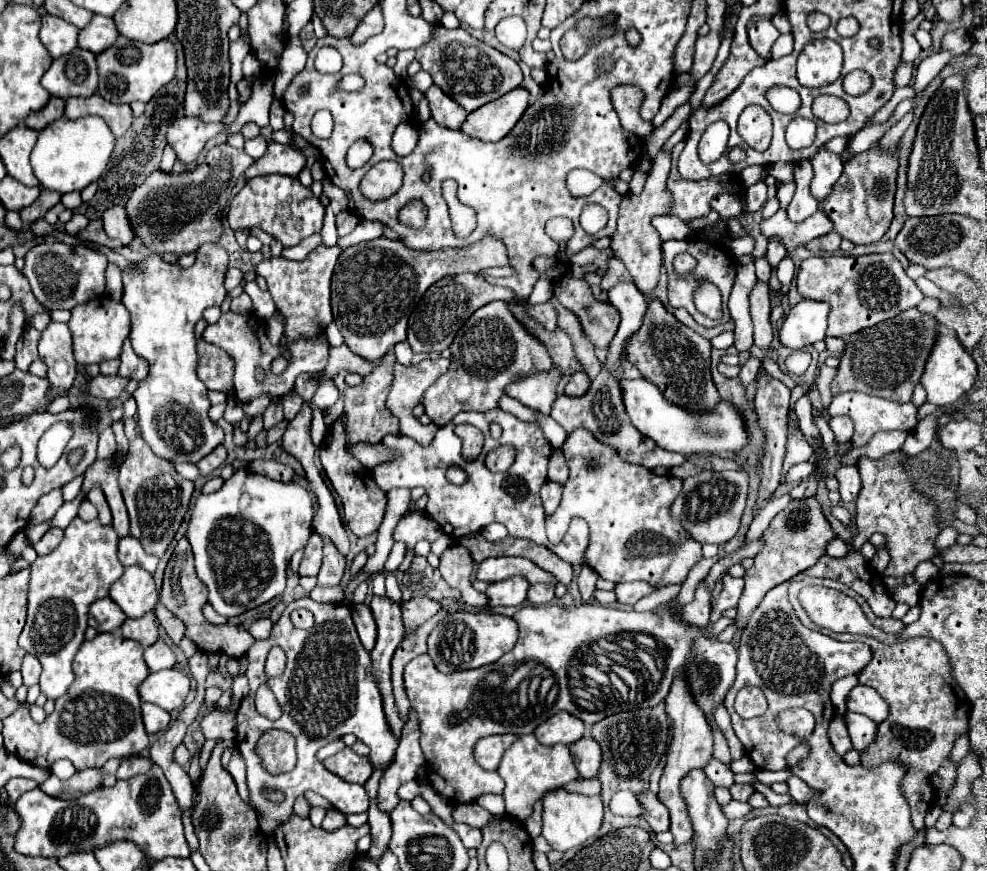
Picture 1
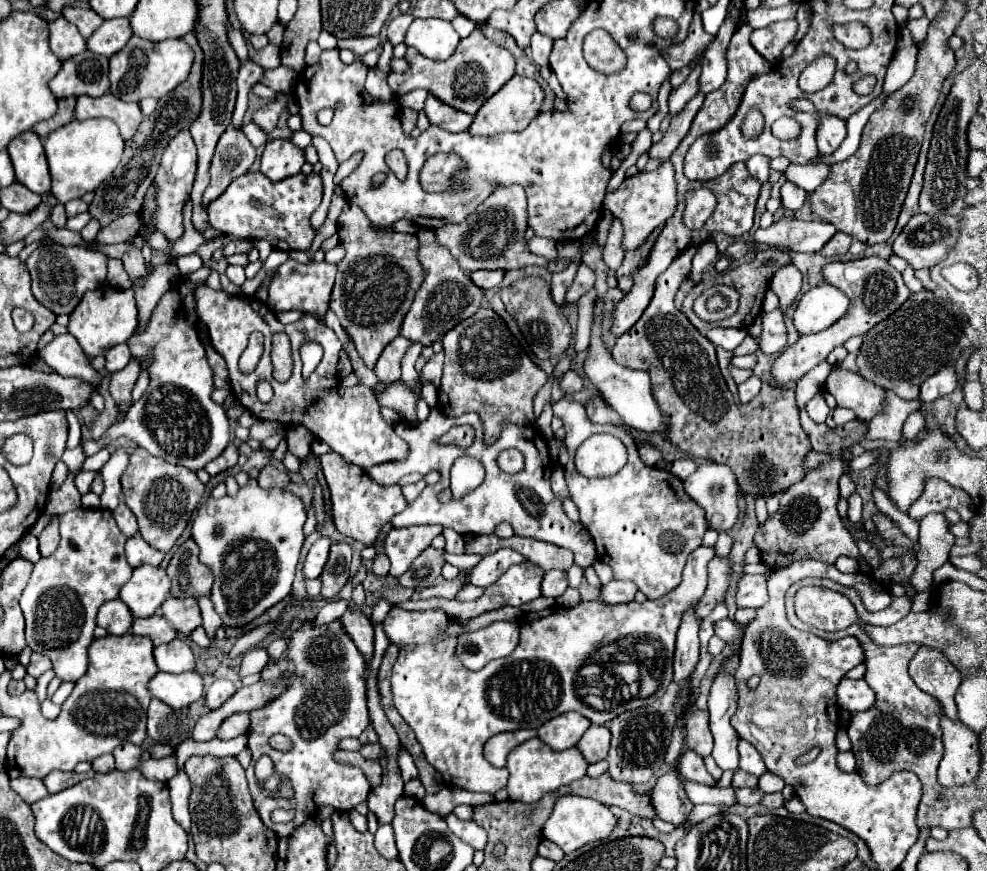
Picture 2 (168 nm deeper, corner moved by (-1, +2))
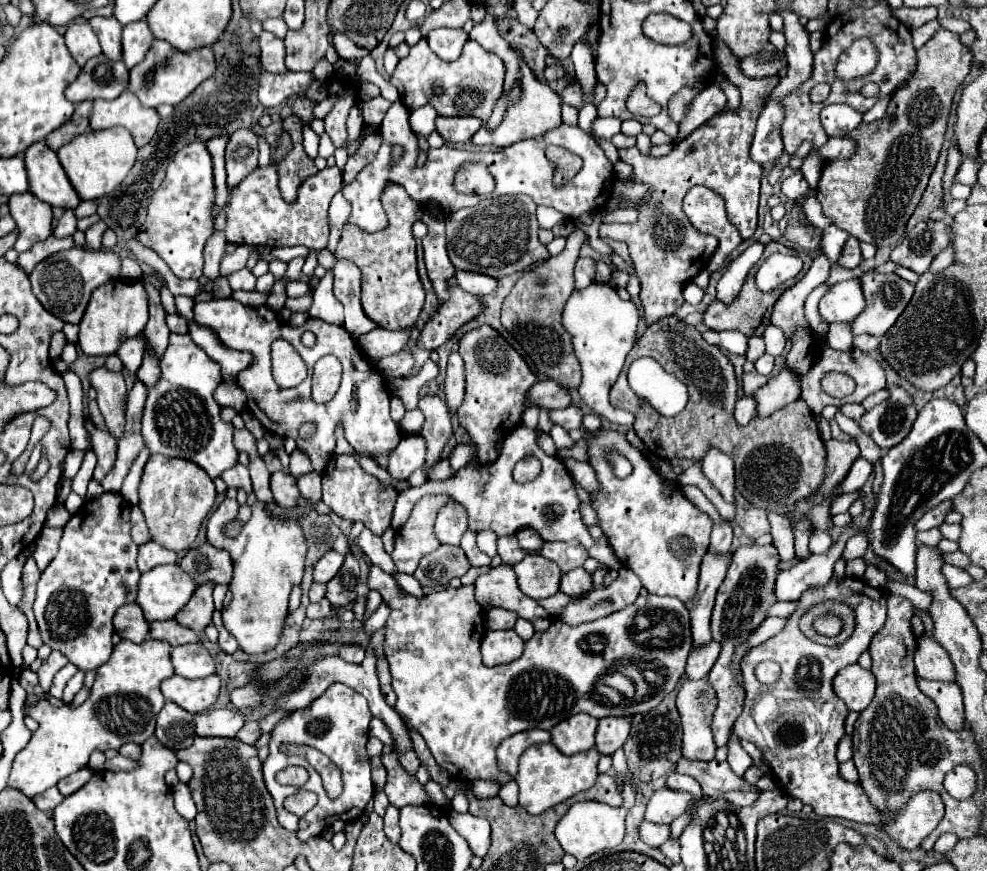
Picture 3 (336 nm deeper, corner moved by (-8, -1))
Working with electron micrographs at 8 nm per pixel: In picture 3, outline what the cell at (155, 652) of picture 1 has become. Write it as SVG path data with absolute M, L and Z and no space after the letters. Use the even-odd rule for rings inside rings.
M185 644L177 646L171 652L171 662L175 674L183 678L205 678L215 672L215 660L203 644Z

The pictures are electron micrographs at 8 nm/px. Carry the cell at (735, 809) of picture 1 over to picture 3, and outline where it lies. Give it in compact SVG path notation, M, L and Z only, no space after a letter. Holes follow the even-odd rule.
M671 772L669 778L667 778L667 788L671 790L681 790L681 792L689 792L693 798L699 798L703 792L699 788L699 784L695 782L695 778L689 778L685 774L677 774L677 772Z

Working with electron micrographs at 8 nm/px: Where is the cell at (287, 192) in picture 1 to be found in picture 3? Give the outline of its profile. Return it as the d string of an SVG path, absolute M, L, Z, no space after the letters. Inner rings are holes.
M275 164L267 168L257 168L251 172L231 194L227 208L227 228L225 238L231 244L249 244L249 246L305 246L309 250L323 250L313 246L327 246L329 226L327 226L327 210L331 198L343 188L343 172L333 166L317 172L307 178L299 188L299 200L295 204L287 204L281 198L277 186L277 168Z

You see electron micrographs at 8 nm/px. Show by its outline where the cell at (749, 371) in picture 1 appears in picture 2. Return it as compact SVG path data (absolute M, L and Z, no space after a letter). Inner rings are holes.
M752 375L752 377L750 377L750 379L746 379L742 385L738 385L740 401L742 401L742 403L750 403L750 401L758 395L760 385L762 385L762 381L760 381L756 375Z

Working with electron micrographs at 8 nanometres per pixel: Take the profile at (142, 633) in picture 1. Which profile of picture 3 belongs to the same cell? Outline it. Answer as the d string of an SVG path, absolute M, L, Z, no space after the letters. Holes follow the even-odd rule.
M177 620L151 622L151 632L149 632L149 636L155 638L155 640L165 640L165 642L169 642L173 648L175 648L175 646L181 646L181 644L189 644L189 642L199 642L199 640L201 640L193 630L181 626Z

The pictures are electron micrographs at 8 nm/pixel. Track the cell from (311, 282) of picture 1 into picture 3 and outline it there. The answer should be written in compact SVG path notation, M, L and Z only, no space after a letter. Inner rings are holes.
M311 294L301 296L301 298L287 298L285 300L285 308L289 308L291 312L307 312L309 306L311 306L311 302L313 302Z

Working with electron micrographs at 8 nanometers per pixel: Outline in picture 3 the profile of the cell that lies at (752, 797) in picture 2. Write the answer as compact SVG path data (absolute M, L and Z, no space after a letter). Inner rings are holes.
M681 758L677 762L677 772L695 778L701 784L703 794L707 796L721 796L729 790L757 790L755 786L747 784L743 778L735 776L727 762L717 762L717 760L695 762Z

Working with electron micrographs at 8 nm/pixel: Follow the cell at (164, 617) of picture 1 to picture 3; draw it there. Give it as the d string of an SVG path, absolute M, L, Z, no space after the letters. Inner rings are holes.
M205 582L197 588L193 598L187 602L187 606L175 616L179 624L195 630L197 634L201 634L211 624L211 614L215 610L213 598L211 598L213 586L215 582Z

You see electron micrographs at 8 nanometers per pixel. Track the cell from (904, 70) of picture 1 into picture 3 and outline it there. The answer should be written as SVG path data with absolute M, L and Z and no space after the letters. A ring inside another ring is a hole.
M800 171L795 172L793 176L789 176L789 178L785 178L785 180L781 182L781 192L783 192L789 200L803 198L809 189L809 184Z

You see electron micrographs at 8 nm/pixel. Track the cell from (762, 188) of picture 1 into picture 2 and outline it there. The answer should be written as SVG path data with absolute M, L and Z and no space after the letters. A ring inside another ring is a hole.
M754 155L746 161L746 167L750 171L750 175L756 175L756 179L760 179L760 183L766 183L768 181L768 173L770 173L770 167L768 167L768 159L762 157L762 155Z

